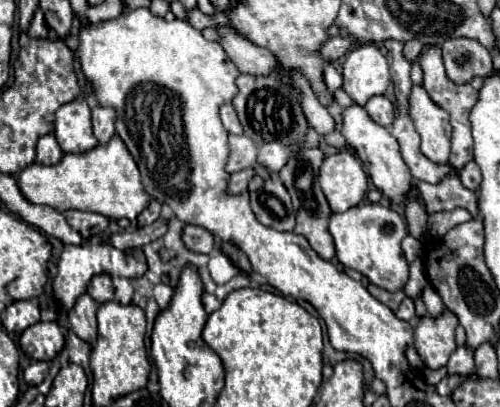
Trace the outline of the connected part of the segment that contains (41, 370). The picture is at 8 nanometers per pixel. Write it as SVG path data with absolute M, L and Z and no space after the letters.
M33 361L25 371L23 371L23 379L27 381L27 385L39 385L49 373L49 363L45 361Z

